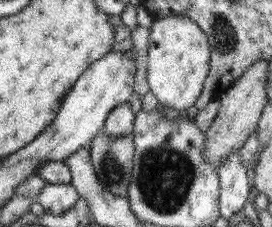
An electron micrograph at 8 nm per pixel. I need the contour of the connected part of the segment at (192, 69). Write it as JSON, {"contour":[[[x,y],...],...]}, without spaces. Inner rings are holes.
{"contour":[[[187,16],[154,18],[150,28],[147,83],[163,106],[180,112],[195,105],[210,72],[210,49],[206,33]]]}

